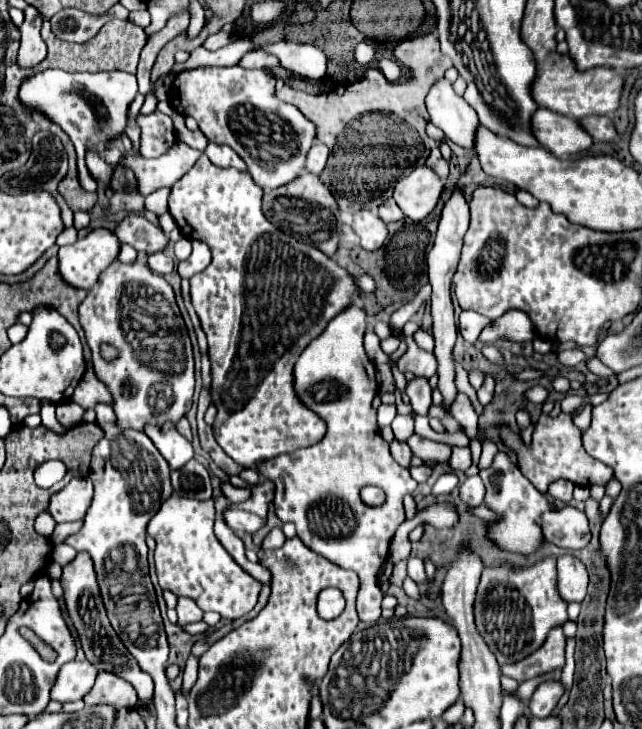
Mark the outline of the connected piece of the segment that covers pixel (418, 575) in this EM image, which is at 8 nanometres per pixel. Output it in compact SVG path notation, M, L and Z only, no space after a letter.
M409 558L407 560L407 572L409 576L415 580L415 582L427 582L427 576L425 576L425 566L421 564L419 558Z

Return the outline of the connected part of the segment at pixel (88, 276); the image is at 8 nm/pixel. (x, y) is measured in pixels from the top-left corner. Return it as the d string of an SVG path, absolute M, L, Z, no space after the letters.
M97 228L75 244L59 248L59 272L73 288L91 288L117 254L117 236L111 230Z

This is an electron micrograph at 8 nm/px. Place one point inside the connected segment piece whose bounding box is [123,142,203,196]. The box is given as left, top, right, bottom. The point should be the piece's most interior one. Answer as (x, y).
(151, 175)

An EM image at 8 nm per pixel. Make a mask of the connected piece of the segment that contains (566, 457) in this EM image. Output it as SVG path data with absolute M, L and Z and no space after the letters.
M541 414L535 432L533 432L533 442L527 446L521 436L517 436L505 422L499 422L499 436L501 442L517 454L517 466L523 472L525 478L529 478L539 492L547 492L547 486L555 480L569 480L575 486L593 486L593 484L607 484L613 478L613 468L605 466L603 462L597 462L591 458L583 444L581 444L581 430L573 424L573 420L567 414L559 414L557 418L549 418Z

